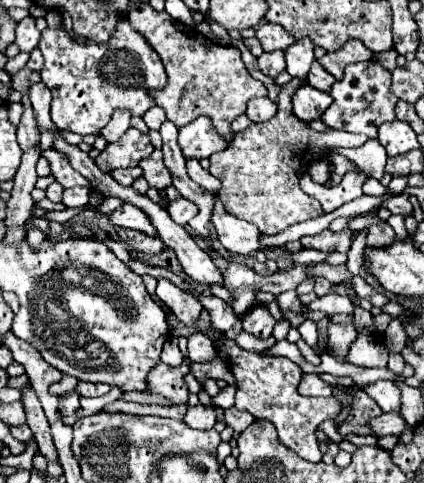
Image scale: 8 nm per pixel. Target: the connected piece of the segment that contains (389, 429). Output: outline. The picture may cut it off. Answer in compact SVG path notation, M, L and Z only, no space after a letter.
M382 413L380 417L368 421L368 427L374 431L376 437L382 435L400 435L406 427L406 421L400 413Z

